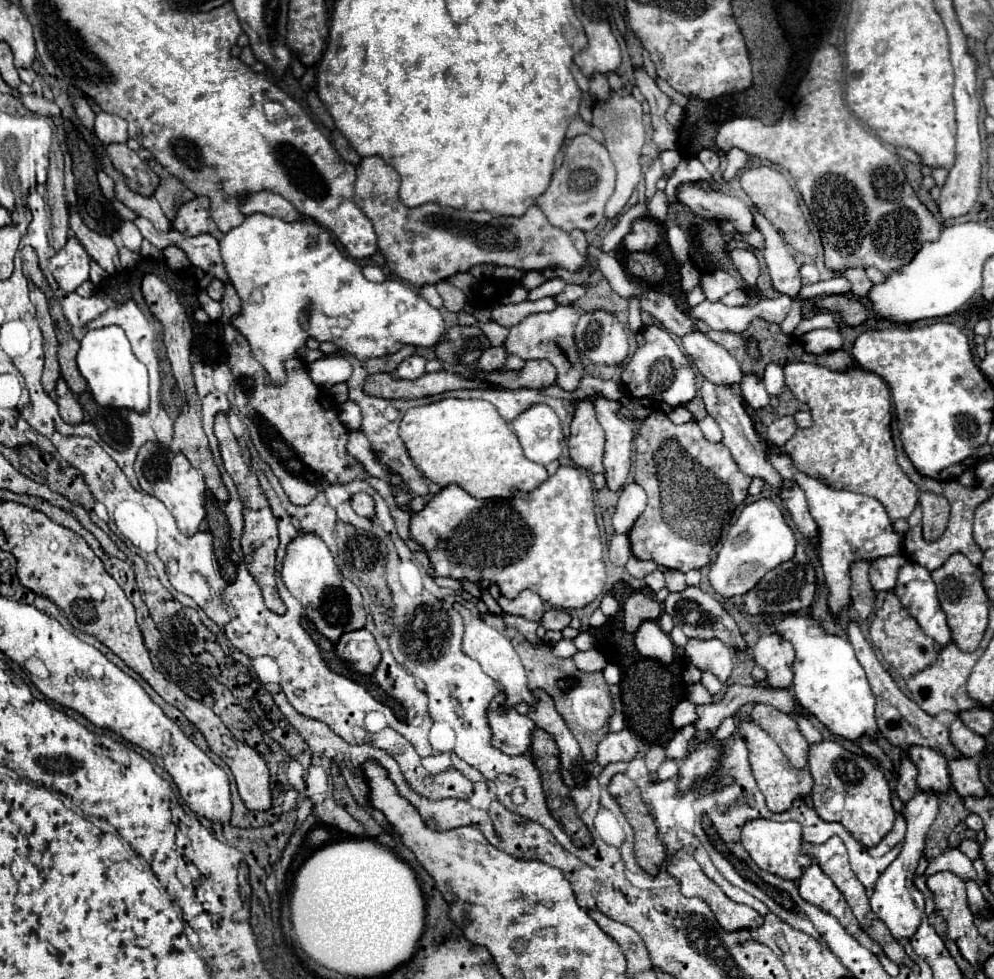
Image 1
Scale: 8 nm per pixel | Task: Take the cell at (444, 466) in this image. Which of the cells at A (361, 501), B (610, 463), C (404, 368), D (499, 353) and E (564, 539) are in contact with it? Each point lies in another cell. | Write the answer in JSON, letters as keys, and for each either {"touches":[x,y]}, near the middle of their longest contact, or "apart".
{"A":"apart","B":"apart","C":"apart","D":"apart","E":{"touches":[472,495]}}

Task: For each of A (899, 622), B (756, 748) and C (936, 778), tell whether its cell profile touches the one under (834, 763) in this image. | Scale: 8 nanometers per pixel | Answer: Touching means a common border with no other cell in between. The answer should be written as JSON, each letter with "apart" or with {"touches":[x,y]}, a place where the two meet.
{"A":"apart","B":{"touches":[812,779]},"C":"apart"}

